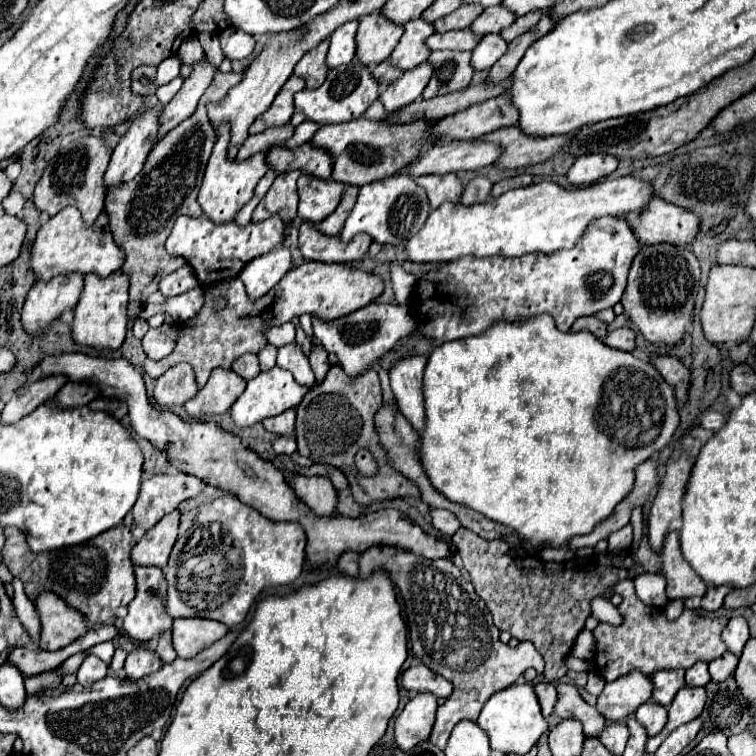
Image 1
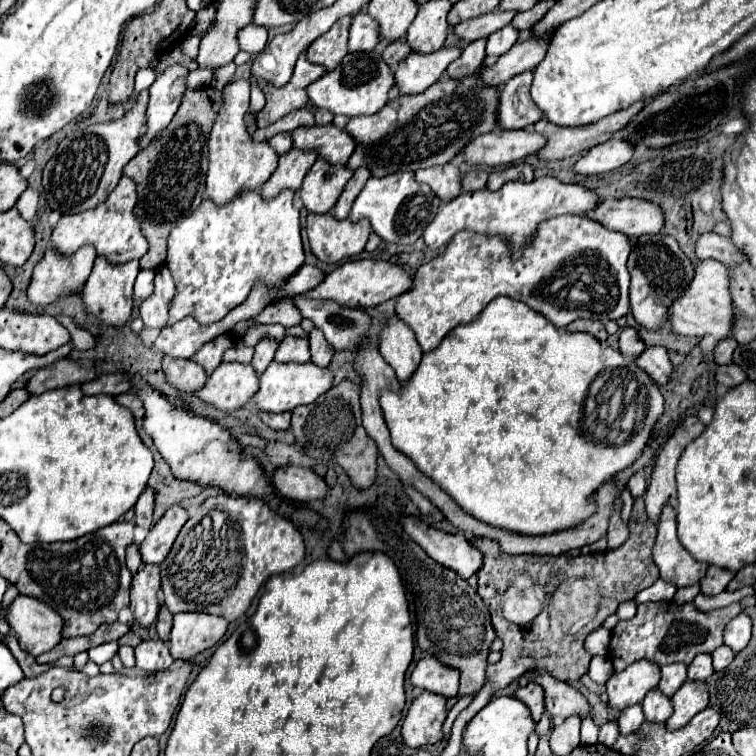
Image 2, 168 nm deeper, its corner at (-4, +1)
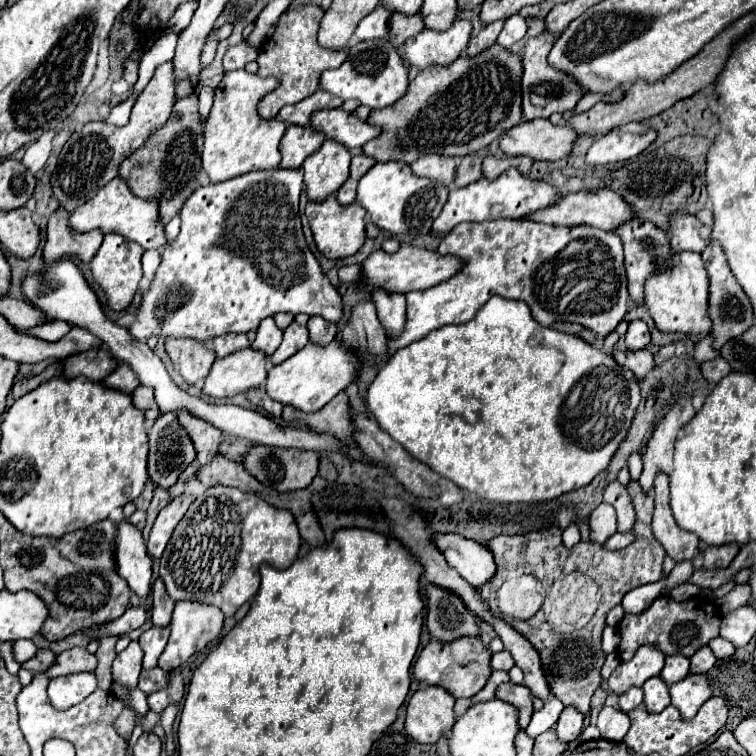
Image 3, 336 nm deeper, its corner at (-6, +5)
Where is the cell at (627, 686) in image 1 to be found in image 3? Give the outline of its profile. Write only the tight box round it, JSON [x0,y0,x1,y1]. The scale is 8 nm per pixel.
[608,646,664,696]

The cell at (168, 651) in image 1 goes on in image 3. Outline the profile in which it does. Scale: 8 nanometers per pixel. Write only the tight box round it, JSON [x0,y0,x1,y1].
[152,578,174,628]

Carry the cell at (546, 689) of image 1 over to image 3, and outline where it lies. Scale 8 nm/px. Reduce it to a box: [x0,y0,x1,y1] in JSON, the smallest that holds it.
[496,682,534,730]

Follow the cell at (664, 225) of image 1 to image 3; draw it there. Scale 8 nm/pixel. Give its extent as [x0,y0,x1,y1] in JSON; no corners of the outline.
[530,188,634,232]

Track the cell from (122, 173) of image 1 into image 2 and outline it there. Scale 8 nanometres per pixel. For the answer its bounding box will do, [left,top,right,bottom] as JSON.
[140,64,188,148]

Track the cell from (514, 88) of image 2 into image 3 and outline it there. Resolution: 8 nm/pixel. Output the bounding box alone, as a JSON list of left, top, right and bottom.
[522,34,584,120]

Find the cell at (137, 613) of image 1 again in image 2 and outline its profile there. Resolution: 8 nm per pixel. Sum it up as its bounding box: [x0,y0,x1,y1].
[126,544,160,626]

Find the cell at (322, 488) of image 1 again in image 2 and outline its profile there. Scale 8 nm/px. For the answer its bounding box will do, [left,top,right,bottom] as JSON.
[272,466,328,500]

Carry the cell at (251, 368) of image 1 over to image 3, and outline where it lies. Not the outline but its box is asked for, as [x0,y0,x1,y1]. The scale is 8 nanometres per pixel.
[214,334,250,358]

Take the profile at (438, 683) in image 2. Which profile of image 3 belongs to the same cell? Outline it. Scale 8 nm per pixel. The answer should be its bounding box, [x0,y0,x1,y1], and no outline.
[414,638,490,698]

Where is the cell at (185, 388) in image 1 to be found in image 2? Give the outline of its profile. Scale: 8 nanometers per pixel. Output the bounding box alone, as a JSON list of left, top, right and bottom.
[162,356,206,394]

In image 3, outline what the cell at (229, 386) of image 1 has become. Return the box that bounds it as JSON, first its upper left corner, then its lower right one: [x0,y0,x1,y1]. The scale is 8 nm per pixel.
[202,348,266,398]

